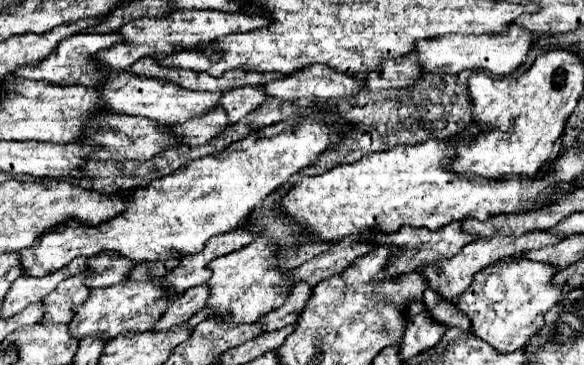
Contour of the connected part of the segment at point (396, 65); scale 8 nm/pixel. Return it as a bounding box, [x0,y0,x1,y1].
[365,54,421,92]

